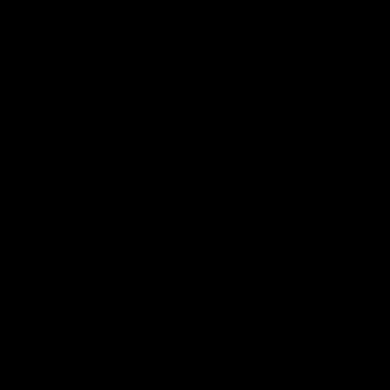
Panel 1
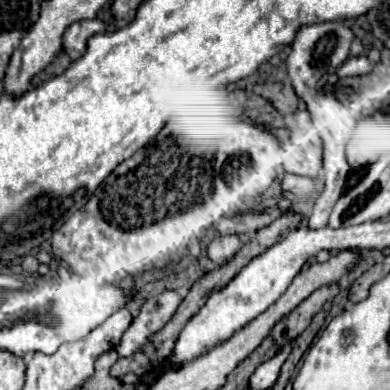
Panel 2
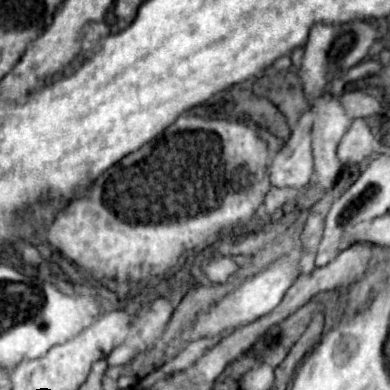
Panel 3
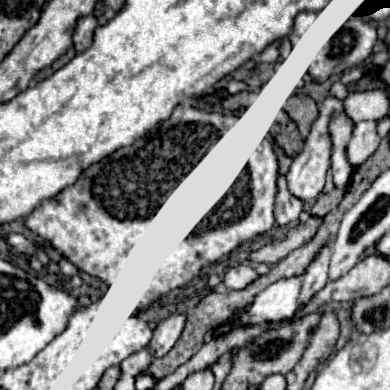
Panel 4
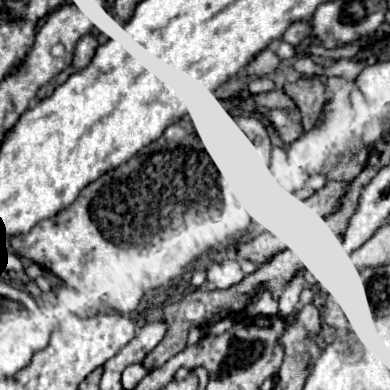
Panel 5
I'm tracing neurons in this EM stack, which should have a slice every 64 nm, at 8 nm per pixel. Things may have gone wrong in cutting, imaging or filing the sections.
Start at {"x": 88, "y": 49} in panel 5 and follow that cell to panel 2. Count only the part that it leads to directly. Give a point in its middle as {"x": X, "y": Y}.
{"x": 76, "y": 38}

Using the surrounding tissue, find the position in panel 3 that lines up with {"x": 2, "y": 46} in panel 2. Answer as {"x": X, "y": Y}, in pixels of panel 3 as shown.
{"x": 15, "y": 46}

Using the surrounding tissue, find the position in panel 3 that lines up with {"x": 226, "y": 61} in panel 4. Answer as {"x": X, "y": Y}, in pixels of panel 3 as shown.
{"x": 236, "y": 69}

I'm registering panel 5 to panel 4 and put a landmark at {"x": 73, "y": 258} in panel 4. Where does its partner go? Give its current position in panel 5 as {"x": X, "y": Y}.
{"x": 68, "y": 281}

